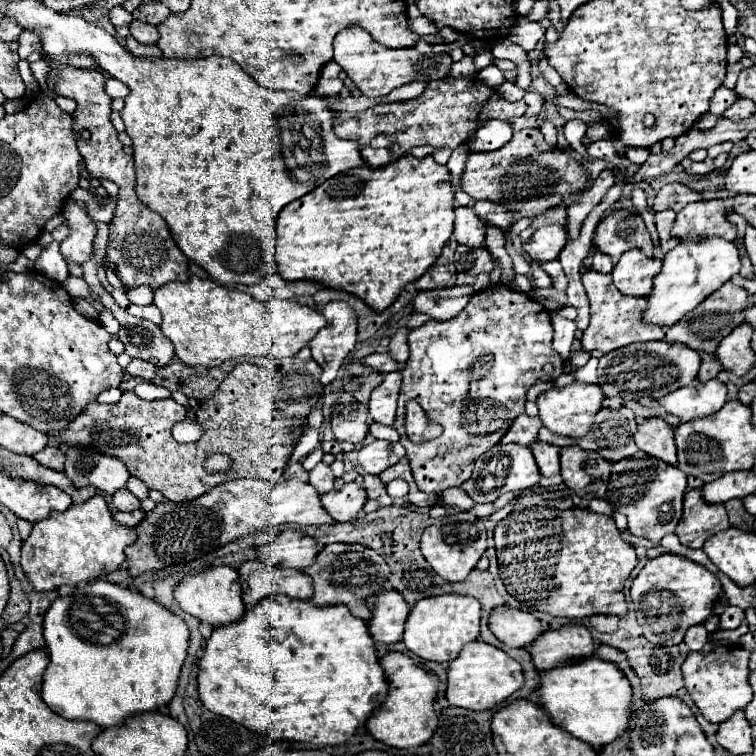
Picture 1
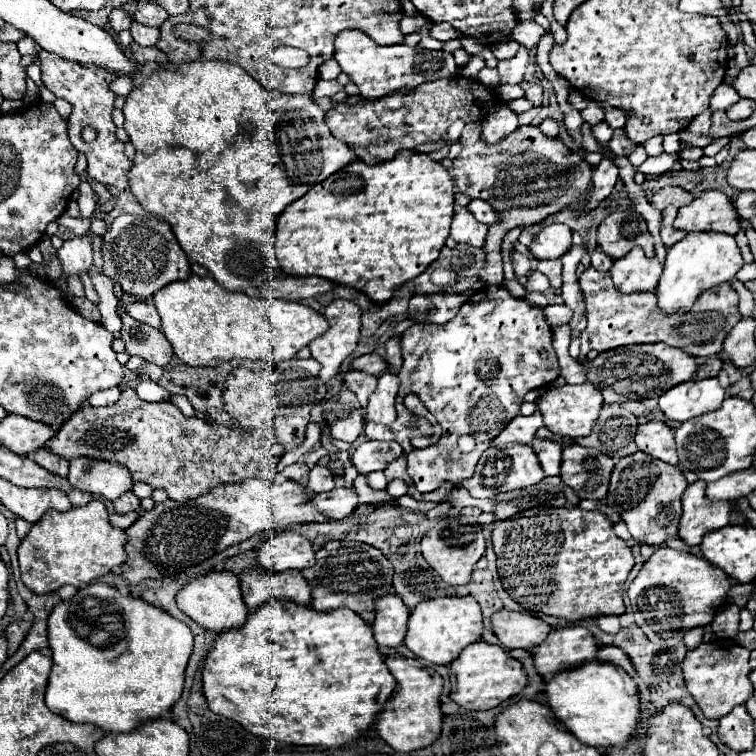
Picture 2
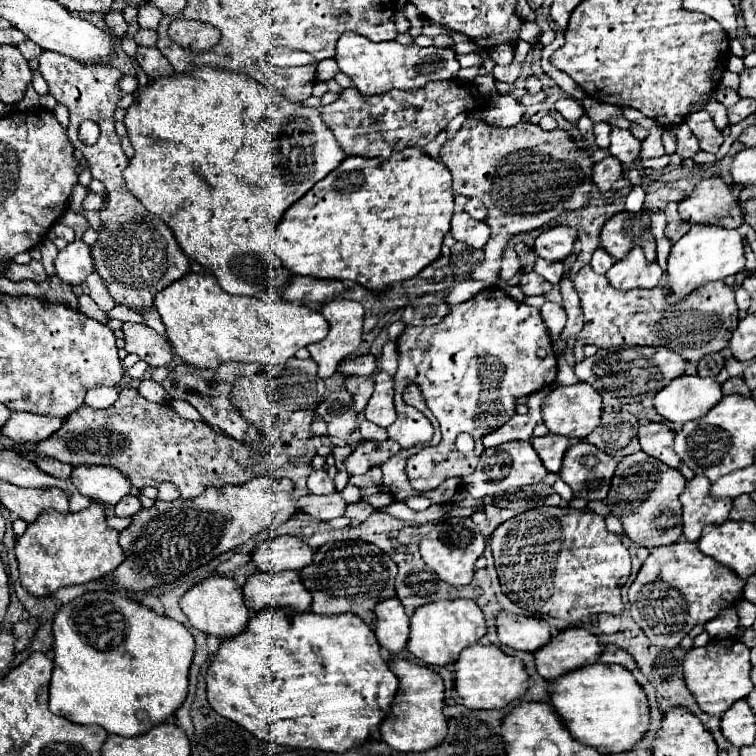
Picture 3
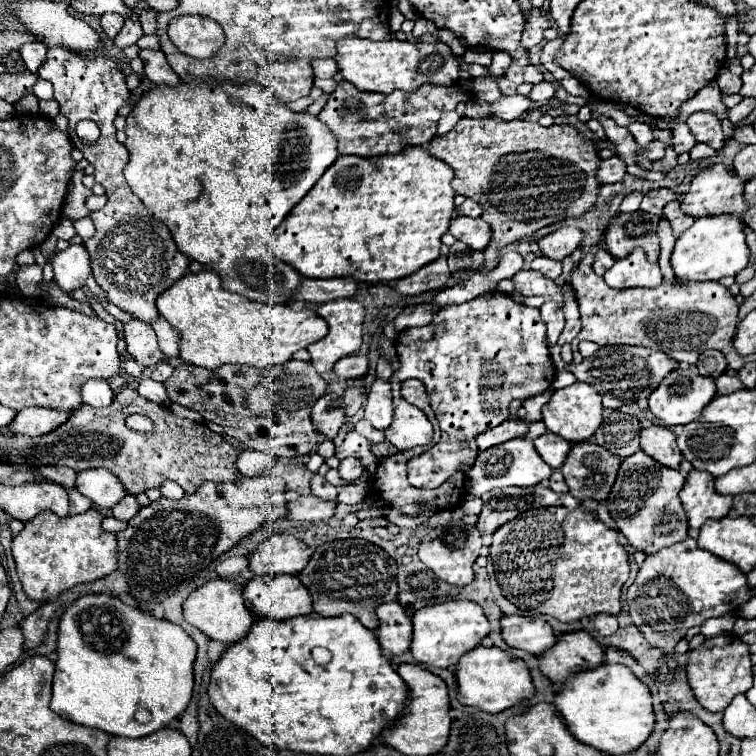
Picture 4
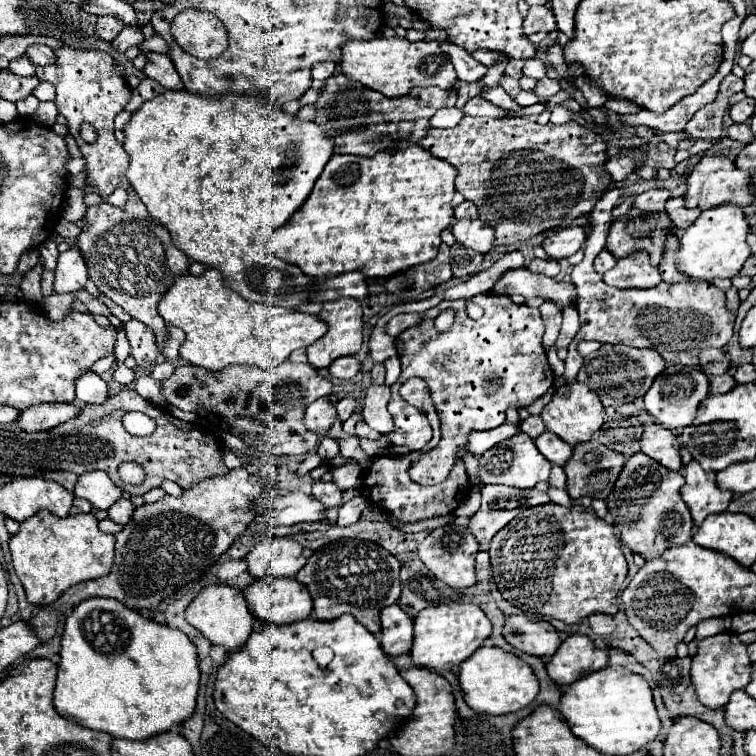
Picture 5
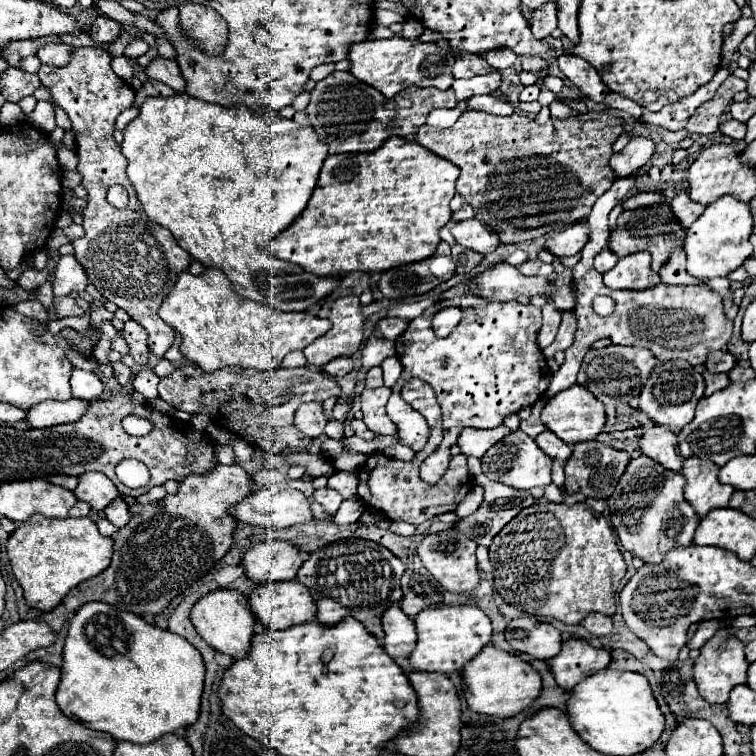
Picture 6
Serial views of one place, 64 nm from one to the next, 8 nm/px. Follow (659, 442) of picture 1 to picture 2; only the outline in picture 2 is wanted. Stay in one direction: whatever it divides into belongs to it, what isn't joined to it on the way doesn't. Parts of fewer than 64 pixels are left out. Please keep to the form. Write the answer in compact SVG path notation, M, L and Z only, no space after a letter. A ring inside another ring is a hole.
M660 420L646 422L644 430L636 432L634 440L642 452L646 452L646 454L650 454L662 462L678 464L674 432L666 422L660 422Z

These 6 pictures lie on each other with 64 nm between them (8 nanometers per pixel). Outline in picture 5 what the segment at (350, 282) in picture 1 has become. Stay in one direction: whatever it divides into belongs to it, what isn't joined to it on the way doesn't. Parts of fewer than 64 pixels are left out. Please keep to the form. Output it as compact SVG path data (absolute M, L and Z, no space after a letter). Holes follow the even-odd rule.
M400 142L396 150L382 150L372 158L332 156L320 174L302 210L270 236L266 250L284 262L298 266L306 276L326 280L346 272L362 272L364 278L390 278L398 272L436 258L440 232L454 218L454 178L456 170L448 162L434 158L428 150L412 142Z

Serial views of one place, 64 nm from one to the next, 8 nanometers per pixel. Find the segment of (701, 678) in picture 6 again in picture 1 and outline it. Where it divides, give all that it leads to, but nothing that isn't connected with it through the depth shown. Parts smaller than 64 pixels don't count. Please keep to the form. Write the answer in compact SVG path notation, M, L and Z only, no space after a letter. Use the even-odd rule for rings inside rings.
M716 648L714 652L690 652L686 662L682 664L682 674L686 682L686 690L692 696L694 704L700 708L702 716L708 722L720 724L728 720L736 710L746 708L752 698L752 688L748 684L748 658L750 652L744 648Z

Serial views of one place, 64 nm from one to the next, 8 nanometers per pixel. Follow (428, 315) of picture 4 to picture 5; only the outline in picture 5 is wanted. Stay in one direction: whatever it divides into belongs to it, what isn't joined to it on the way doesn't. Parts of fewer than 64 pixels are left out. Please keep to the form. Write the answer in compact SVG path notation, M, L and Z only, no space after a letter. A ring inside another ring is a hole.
M398 314L398 316L394 316L394 318L388 322L386 332L388 332L390 336L398 336L398 334L404 332L406 328L418 324L422 318L426 318L426 316L424 316L424 314Z

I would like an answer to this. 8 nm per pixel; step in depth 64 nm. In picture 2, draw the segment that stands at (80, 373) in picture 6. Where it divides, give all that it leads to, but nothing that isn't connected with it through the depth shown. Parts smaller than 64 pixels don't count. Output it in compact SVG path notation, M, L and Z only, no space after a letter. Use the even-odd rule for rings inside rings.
M108 388L108 390L96 392L94 396L90 396L88 404L92 404L92 406L110 406L110 404L118 402L118 398L120 398L120 388Z

